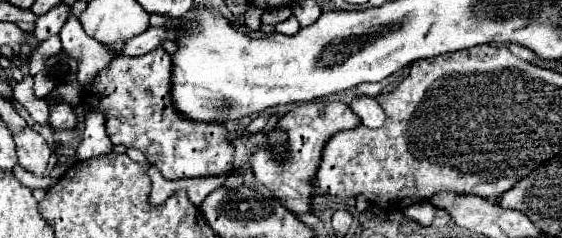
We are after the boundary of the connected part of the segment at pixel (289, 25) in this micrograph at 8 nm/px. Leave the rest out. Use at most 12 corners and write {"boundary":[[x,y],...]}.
{"boundary":[[296,17],[276,23],[278,33],[292,35],[300,29]]}

